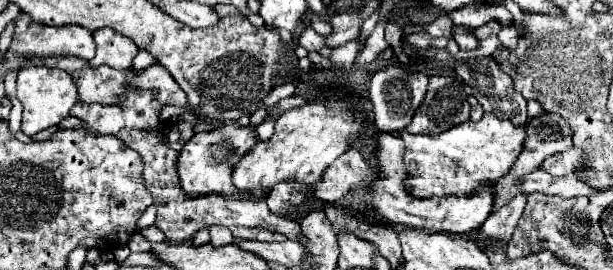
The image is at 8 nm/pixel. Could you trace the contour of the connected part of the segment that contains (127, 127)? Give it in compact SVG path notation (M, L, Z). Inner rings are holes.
M132 88L130 94L114 106L98 106L98 104L84 104L78 102L78 106L74 106L74 110L70 112L70 116L80 118L86 128L94 130L96 134L110 134L120 138L126 146L130 146L132 150L136 150L144 162L144 170L142 170L142 180L146 184L146 190L152 194L154 198L154 206L156 206L156 222L154 226L158 230L164 232L166 240L170 242L182 242L192 238L200 228L204 226L212 226L212 224L222 224L222 226L258 226L258 228L266 228L270 232L280 232L284 234L288 240L304 240L300 234L300 224L294 218L286 218L286 216L278 216L272 214L266 206L264 200L256 202L256 200L226 200L224 196L218 194L206 194L202 198L190 198L176 176L176 160L178 160L178 152L166 146L166 128L160 122L160 110L164 108L158 100L158 90L136 90Z

